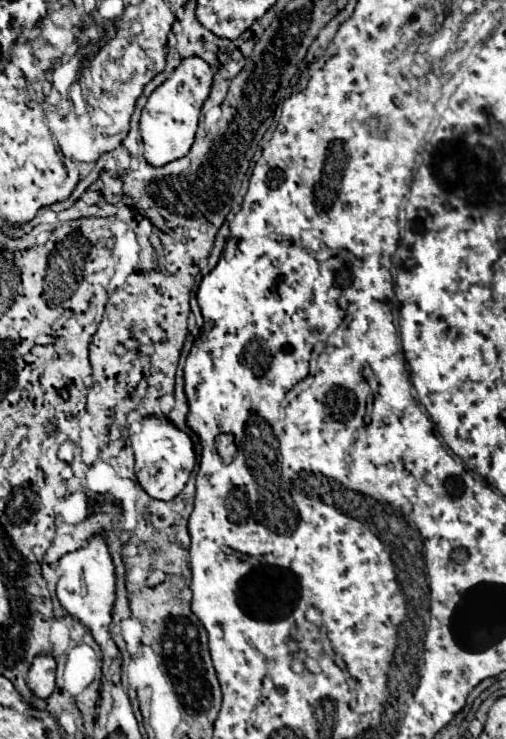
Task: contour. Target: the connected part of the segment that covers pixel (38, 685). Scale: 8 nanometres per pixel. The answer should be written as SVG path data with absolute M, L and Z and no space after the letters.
M37 655L29 669L29 687L37 697L49 697L55 689L55 657Z

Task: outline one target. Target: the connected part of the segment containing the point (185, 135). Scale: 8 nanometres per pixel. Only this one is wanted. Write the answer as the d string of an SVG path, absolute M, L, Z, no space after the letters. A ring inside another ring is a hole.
M187 57L181 61L171 77L152 92L141 113L145 159L151 165L161 167L183 157L189 151L195 139L201 107L209 97L214 73L213 67L207 61L201 61L201 57ZM195 79L199 83L195 83Z

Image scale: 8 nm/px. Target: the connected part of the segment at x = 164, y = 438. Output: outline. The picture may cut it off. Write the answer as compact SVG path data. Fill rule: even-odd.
M145 417L141 433L130 437L130 444L135 453L135 475L137 475L139 485L153 499L159 499L159 501L175 499L183 491L195 467L195 453L193 453L193 443L189 435L179 431L167 419Z

